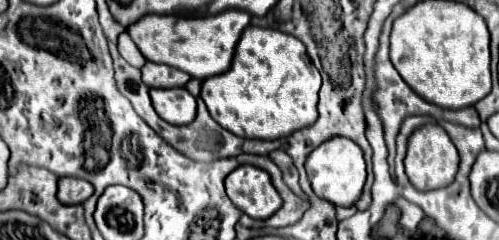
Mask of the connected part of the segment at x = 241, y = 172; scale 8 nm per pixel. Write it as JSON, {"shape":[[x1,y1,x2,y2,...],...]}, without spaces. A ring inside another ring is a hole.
{"shape":[[240,165,226,177,226,193,232,203,252,219,268,219,282,207,282,197,264,169]]}

